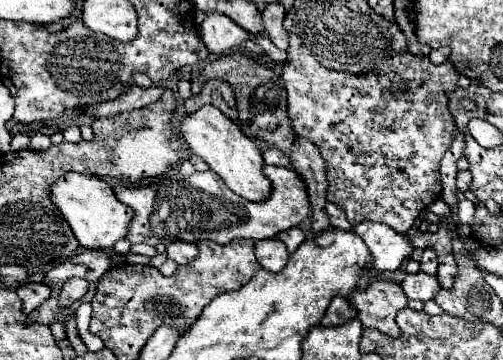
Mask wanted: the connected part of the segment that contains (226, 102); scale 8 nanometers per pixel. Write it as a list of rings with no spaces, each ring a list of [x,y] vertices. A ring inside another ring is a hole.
[[[207,81],[205,87],[200,93],[192,95],[188,100],[184,102],[185,113],[191,114],[203,107],[203,105],[215,105],[221,113],[227,113],[227,115],[235,115],[237,119],[237,105],[235,105],[235,97],[233,97],[233,91],[227,83],[223,81]]]

